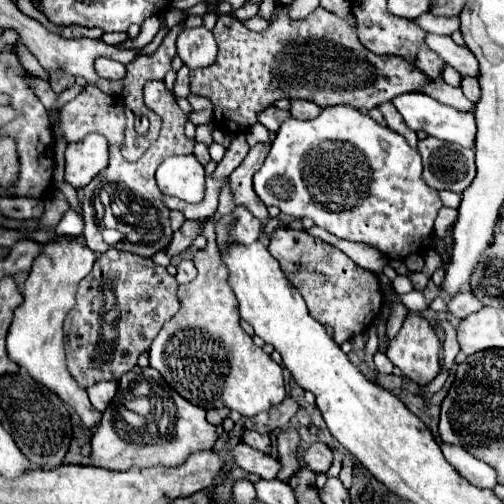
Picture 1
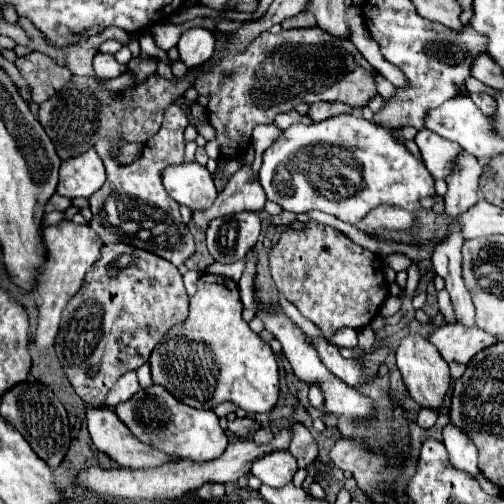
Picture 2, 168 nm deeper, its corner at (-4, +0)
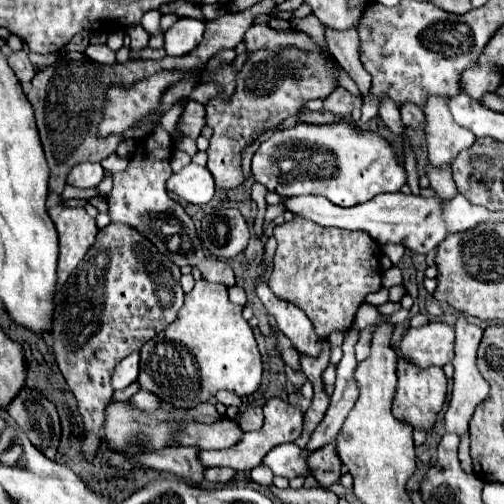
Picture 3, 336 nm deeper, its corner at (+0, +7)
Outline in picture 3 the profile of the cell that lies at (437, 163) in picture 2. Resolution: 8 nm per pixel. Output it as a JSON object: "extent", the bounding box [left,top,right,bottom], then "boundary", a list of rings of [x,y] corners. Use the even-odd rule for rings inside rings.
{"extent":[401,105,425,127],"boundary":[[[401,105],[401,119],[407,127],[425,127],[425,115],[417,105]]]}

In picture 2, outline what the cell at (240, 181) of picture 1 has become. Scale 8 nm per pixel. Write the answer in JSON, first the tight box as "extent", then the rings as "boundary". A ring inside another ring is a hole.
{"extent":[193,164,267,230],"boundary":[[[243,164],[243,168],[239,168],[239,172],[235,172],[235,176],[229,180],[227,188],[219,192],[211,208],[203,212],[193,210],[193,224],[199,230],[207,230],[209,222],[219,216],[235,214],[241,210],[261,212],[265,208],[265,202],[267,198],[261,184],[257,182],[257,174],[253,174],[253,168],[249,164]]]}

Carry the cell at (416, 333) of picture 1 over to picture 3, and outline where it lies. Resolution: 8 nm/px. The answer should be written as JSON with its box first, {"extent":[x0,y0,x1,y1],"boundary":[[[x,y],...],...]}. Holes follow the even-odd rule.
{"extent":[393,359,447,431],"boundary":[[[399,359],[397,365],[397,391],[395,391],[395,405],[393,405],[393,413],[395,419],[399,421],[407,421],[413,429],[423,429],[423,431],[431,431],[437,415],[447,399],[447,377],[443,373],[441,367],[427,367],[427,369],[417,369],[415,365],[411,365],[409,361]]]}

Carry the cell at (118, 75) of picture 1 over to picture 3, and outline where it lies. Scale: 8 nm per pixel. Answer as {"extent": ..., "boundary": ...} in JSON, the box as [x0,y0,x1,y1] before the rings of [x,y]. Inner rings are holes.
{"extent":[85,45,115,65],"boundary":[[[87,45],[85,55],[101,65],[113,65],[115,63],[115,53],[107,45]]]}

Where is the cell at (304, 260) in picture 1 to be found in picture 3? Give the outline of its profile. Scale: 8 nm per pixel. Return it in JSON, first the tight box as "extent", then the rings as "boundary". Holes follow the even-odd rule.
{"extent":[267,217,381,341],"boundary":[[[295,217],[289,223],[277,225],[273,231],[273,237],[277,239],[275,267],[273,267],[273,273],[267,281],[267,285],[271,287],[275,297],[289,301],[289,303],[297,305],[301,311],[305,311],[305,315],[313,323],[315,335],[323,337],[323,341],[327,341],[329,335],[335,331],[345,333],[347,329],[351,329],[355,313],[357,313],[359,305],[365,301],[365,295],[381,289],[381,265],[379,265],[381,249],[379,249],[379,243],[373,241],[371,235],[363,233],[363,231],[329,229],[329,227],[315,225],[313,221],[303,221],[299,217]]]}

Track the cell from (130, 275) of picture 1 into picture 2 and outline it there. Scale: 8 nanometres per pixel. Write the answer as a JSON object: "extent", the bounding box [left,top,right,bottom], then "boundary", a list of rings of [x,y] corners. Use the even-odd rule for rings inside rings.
{"extent":[55,244,189,406],"boundary":[[[105,244],[101,258],[87,272],[85,282],[75,298],[63,310],[61,328],[55,340],[55,352],[75,392],[91,406],[103,406],[103,396],[111,390],[119,376],[137,370],[149,360],[151,350],[161,336],[175,324],[187,318],[189,296],[185,292],[181,274],[167,260],[153,256],[147,250],[137,250],[127,244]]]}

